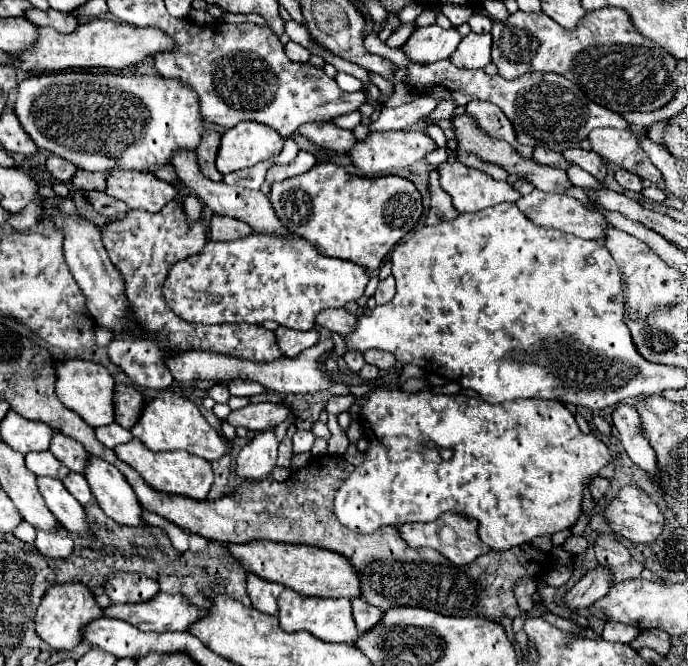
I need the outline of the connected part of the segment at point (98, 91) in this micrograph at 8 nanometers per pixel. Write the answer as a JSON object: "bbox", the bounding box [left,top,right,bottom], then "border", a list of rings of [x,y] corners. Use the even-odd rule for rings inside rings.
{"bbox":[14,72,204,172],"border":[[[60,72],[60,74],[30,74],[26,76],[20,84],[18,84],[18,98],[14,104],[14,112],[22,124],[22,128],[28,132],[28,136],[34,140],[34,144],[42,150],[50,150],[60,158],[70,160],[74,166],[82,166],[84,170],[92,172],[92,170],[106,170],[106,168],[126,168],[126,170],[140,170],[140,172],[148,172],[152,168],[164,166],[168,164],[168,158],[176,152],[176,150],[196,150],[200,136],[204,132],[204,122],[200,116],[200,104],[198,104],[198,96],[184,86],[182,82],[176,80],[166,80],[162,76],[116,76],[116,74],[88,74],[88,72]],[[86,82],[86,96],[82,96],[80,104],[72,106],[72,102],[78,98],[78,94],[74,92],[74,86]]]}

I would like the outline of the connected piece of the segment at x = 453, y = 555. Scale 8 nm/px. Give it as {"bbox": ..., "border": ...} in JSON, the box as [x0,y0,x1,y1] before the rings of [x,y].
{"bbox":[400,514,490,566],"border":[[[442,514],[438,520],[430,522],[430,524],[404,524],[400,526],[400,536],[412,546],[412,548],[434,548],[440,554],[444,554],[450,562],[462,566],[462,564],[470,564],[472,560],[476,560],[480,554],[488,554],[490,548],[478,538],[478,522],[460,514]]]}

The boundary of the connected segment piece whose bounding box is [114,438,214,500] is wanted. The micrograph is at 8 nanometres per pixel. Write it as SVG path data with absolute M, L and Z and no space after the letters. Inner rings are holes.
M134 438L128 444L116 446L114 452L122 462L130 464L146 480L148 486L152 486L154 490L166 492L166 494L182 494L182 496L188 496L194 500L206 500L206 494L208 494L212 480L214 480L210 462L206 462L204 458L198 458L194 454L188 454L186 450L152 452L140 440Z

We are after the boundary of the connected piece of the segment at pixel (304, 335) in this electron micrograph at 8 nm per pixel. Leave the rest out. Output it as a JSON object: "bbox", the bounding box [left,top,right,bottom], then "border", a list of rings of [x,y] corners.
{"bbox":[276,328,318,356],"border":[[[276,328],[276,342],[280,346],[280,350],[286,356],[296,356],[302,350],[314,346],[318,342],[318,330],[306,330],[306,332],[298,332],[298,330],[290,330],[290,328]]]}

